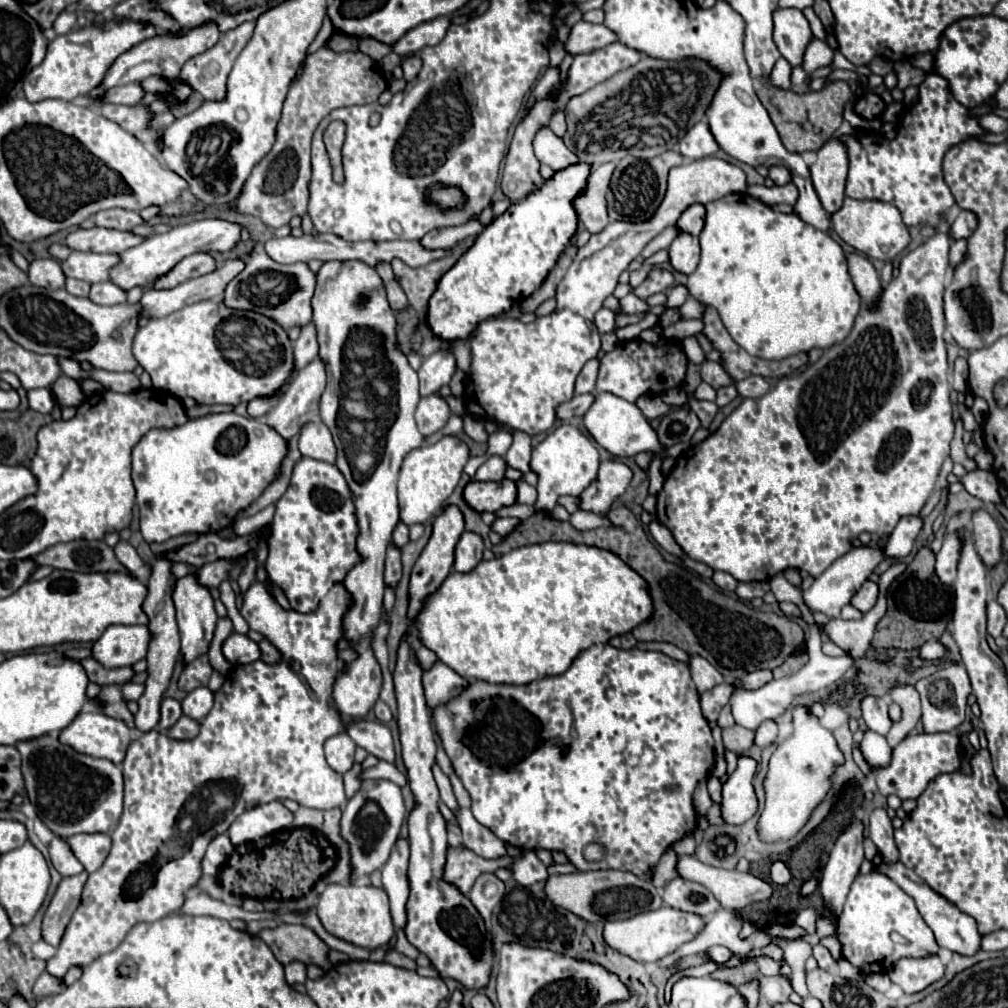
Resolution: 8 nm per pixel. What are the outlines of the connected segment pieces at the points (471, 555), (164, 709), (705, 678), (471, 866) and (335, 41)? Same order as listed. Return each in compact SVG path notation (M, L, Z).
M465 531L455 549L455 563L453 569L459 573L471 571L483 557L483 539L473 531Z
M163 699L161 703L161 721L159 721L159 727L161 731L167 731L179 717L183 715L181 711L181 703L175 701L175 699Z
M689 655L689 671L691 671L691 677L693 677L699 693L709 691L715 685L723 683L723 675L701 655Z
M465 847L449 849L447 863L443 869L443 881L455 885L463 895L467 895L471 891L475 879L481 873L493 873L497 867L509 869L511 863L513 863L513 859L509 855L505 855L501 859L483 859Z
M333 35L327 45L333 51L357 51L357 39L349 35Z

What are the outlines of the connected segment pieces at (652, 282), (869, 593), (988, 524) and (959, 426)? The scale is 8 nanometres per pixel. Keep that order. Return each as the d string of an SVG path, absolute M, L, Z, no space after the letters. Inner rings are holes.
M653 267L647 275L647 279L633 289L633 293L637 297L646 300L649 296L665 291L667 288L674 285L674 277L667 269L659 269L659 267Z
M867 579L865 585L861 585L861 589L853 595L851 599L851 605L857 607L861 613L867 613L875 603L877 603L877 597L879 597L879 587L875 581Z
M985 509L973 511L973 539L979 557L985 565L995 565L1001 559L1001 531L995 519Z
M961 417L955 421L955 435L953 435L953 441L951 441L951 453L949 457L953 459L953 463L961 463L965 469L975 469L975 461L969 459L965 455L965 445L961 441L961 435L963 435L963 423L961 423Z

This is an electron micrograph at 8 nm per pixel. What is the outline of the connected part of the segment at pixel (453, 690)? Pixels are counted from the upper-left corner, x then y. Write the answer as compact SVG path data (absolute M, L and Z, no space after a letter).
M435 663L431 671L423 673L423 687L425 687L425 699L429 709L433 709L433 705L441 705L441 701L449 701L449 697L455 697L457 693L461 693L461 689L465 689L467 681L453 673L453 669L449 669L443 663Z

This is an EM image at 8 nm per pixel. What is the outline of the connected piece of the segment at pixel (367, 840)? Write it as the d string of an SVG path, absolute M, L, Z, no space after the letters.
M367 779L361 783L361 789L349 799L341 819L341 835L351 845L351 867L353 867L351 879L357 879L359 875L371 875L375 869L385 865L399 837L403 821L405 821L405 803L399 785L385 779L383 781Z

